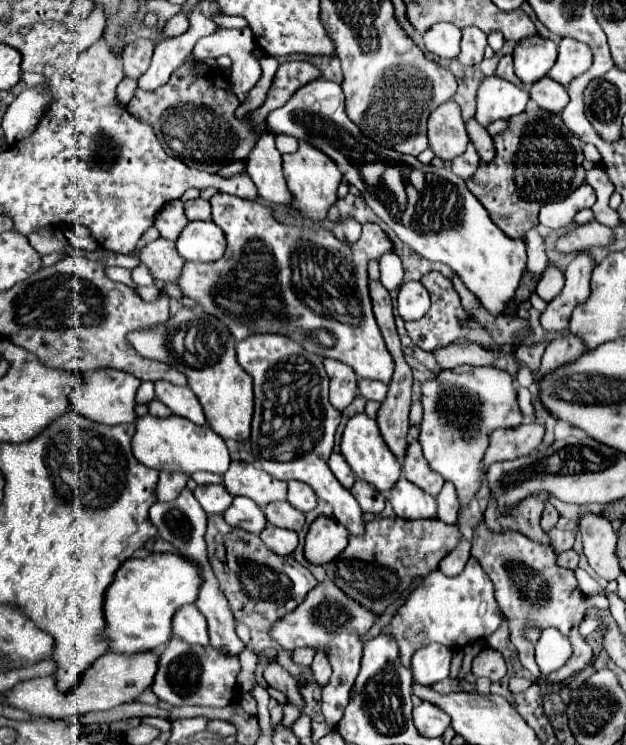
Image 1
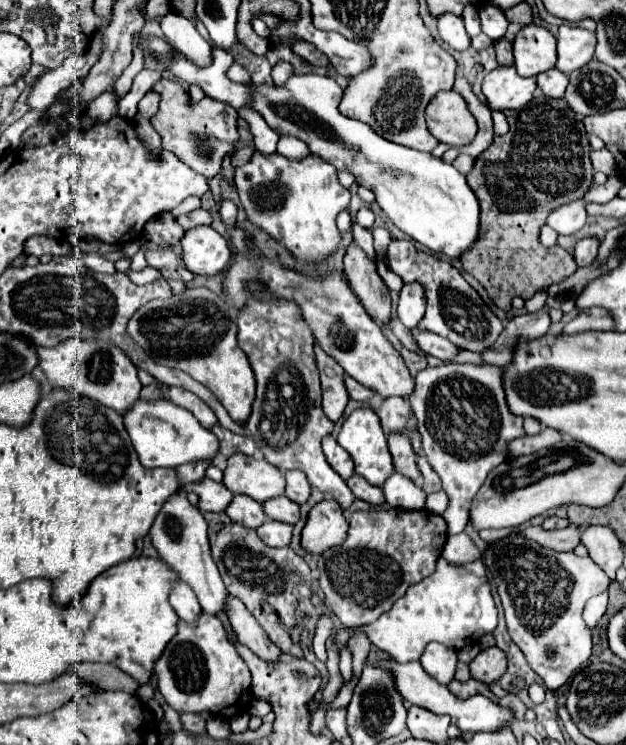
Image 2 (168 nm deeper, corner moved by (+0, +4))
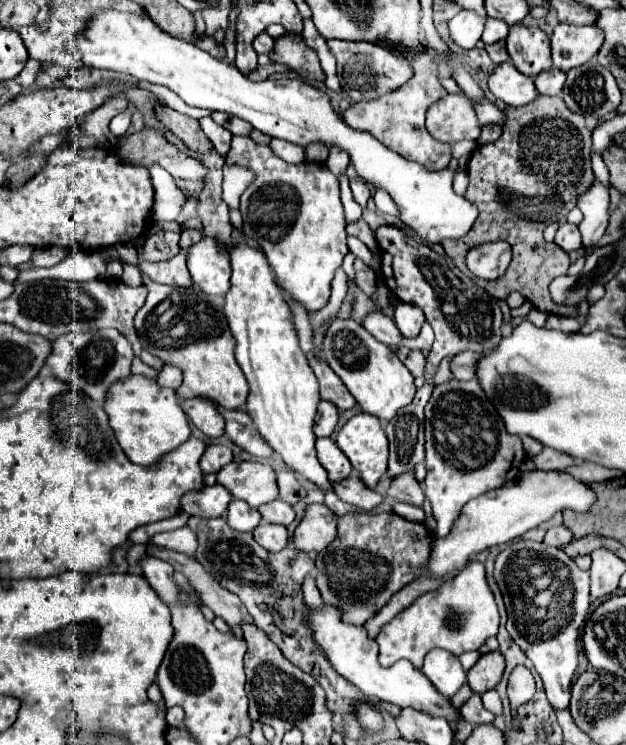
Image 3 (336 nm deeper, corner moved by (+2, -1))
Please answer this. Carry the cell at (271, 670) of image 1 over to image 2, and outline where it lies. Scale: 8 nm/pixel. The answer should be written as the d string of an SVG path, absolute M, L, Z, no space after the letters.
M229 596L227 616L229 616L231 626L237 632L237 638L243 646L251 648L265 662L275 662L275 658L279 658L281 650L269 642L269 638L263 632L263 628L259 626L259 622L251 616L251 612L245 608L245 604L239 598Z

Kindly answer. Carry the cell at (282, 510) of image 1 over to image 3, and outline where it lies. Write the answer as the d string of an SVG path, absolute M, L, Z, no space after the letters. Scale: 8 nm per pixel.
M275 499L271 503L265 503L259 507L259 513L267 523L279 523L279 525L289 525L295 519L295 511L289 503L283 499Z

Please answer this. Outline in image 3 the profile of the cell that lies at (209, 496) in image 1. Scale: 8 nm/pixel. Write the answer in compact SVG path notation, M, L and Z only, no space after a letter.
M213 485L185 493L181 499L181 509L187 515L211 519L211 517L223 517L229 501L231 501L231 493L223 485Z

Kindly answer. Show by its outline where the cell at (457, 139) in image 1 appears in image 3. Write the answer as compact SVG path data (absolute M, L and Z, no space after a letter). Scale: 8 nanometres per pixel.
M447 95L447 97L439 99L437 103L433 103L427 111L427 131L443 143L457 143L461 139L475 141L481 135L481 127L479 127L473 103L465 95Z

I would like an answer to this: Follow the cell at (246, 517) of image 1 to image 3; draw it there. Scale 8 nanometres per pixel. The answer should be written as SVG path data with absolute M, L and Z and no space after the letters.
M233 499L227 507L227 523L237 531L253 531L261 521L257 509L251 509L245 501Z

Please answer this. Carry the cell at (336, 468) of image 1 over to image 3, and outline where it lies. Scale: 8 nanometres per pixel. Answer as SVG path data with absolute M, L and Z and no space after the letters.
M329 437L317 439L315 449L317 449L317 459L323 465L323 469L327 471L327 477L331 483L345 479L353 471L347 455L335 445L333 439L329 439Z

